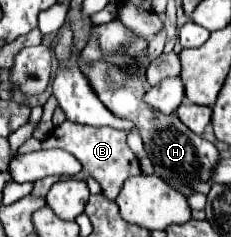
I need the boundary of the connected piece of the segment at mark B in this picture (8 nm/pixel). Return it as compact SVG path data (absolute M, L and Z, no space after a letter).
M63 121L43 141L36 139L32 139L32 141L31 148L36 148L35 144L37 144L37 149L65 149L71 155L75 155L83 165L83 169L77 177L81 181L87 181L89 177L97 179L101 189L103 189L103 195L111 201L117 199L117 195L119 195L127 177L133 177L133 175L141 173L137 157L127 147L127 133L125 131L115 131L111 127L91 127L91 125L79 125L79 123Z

